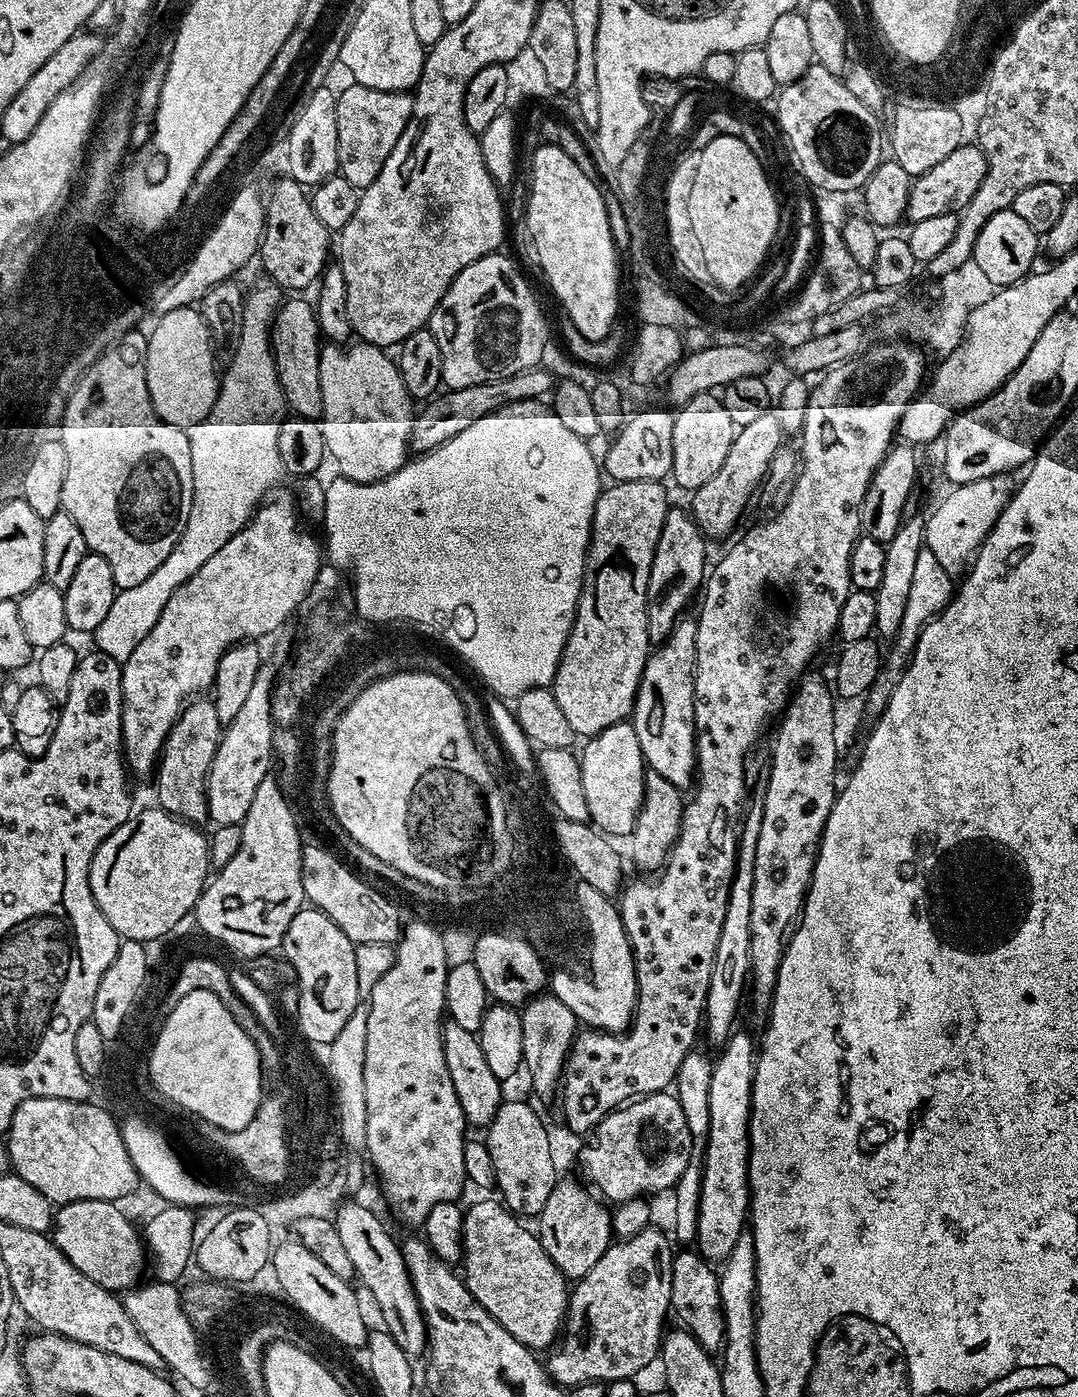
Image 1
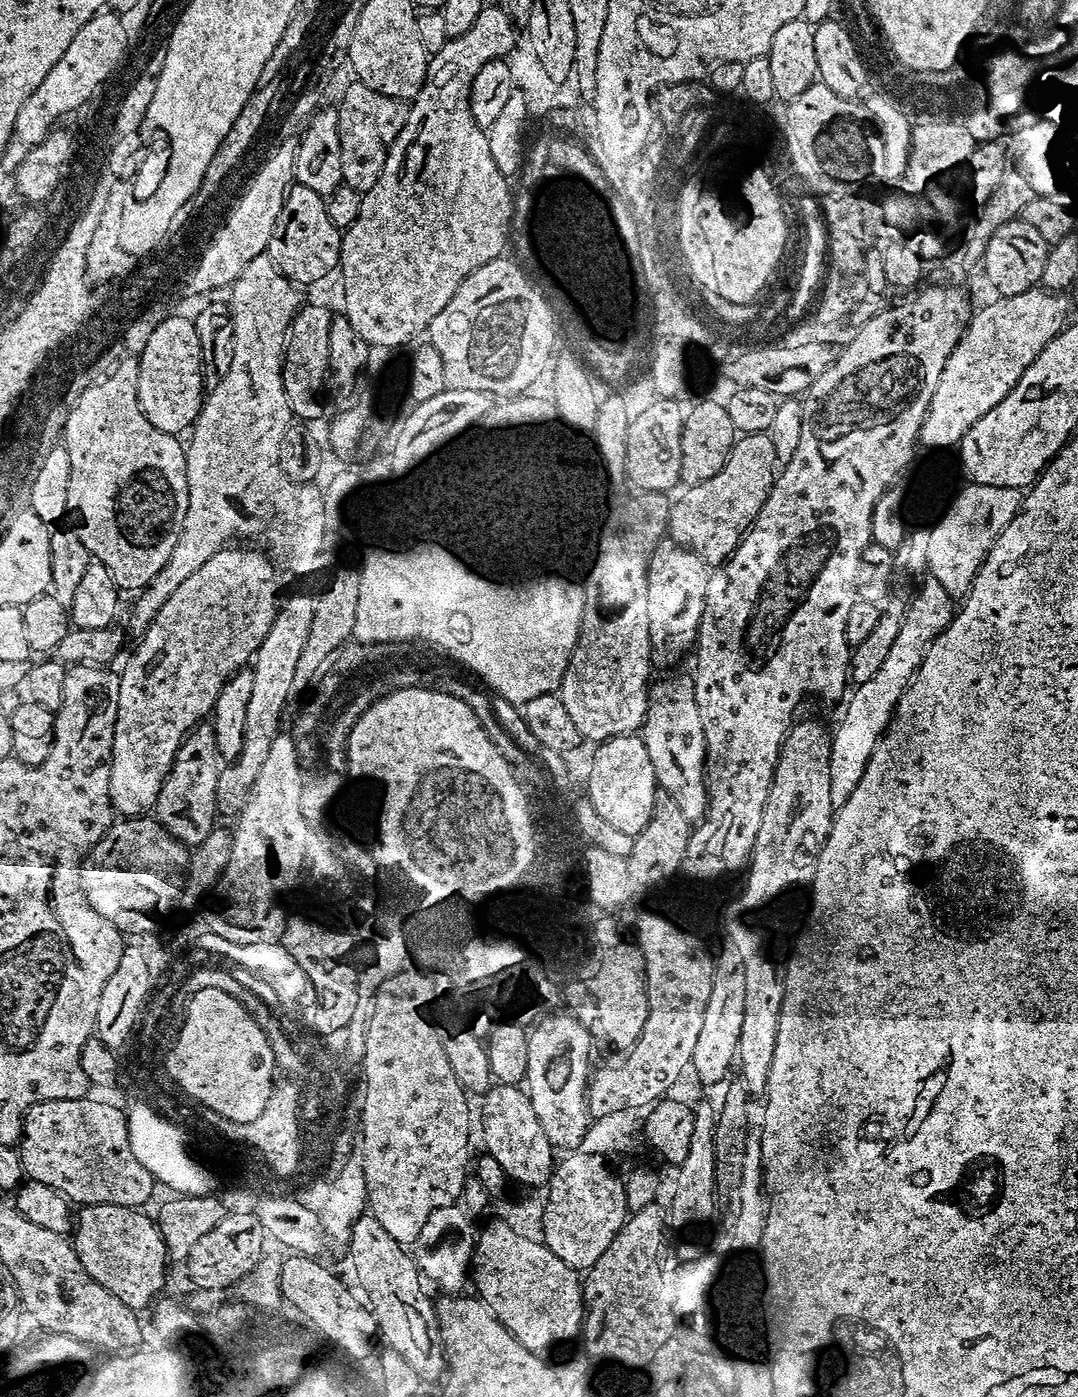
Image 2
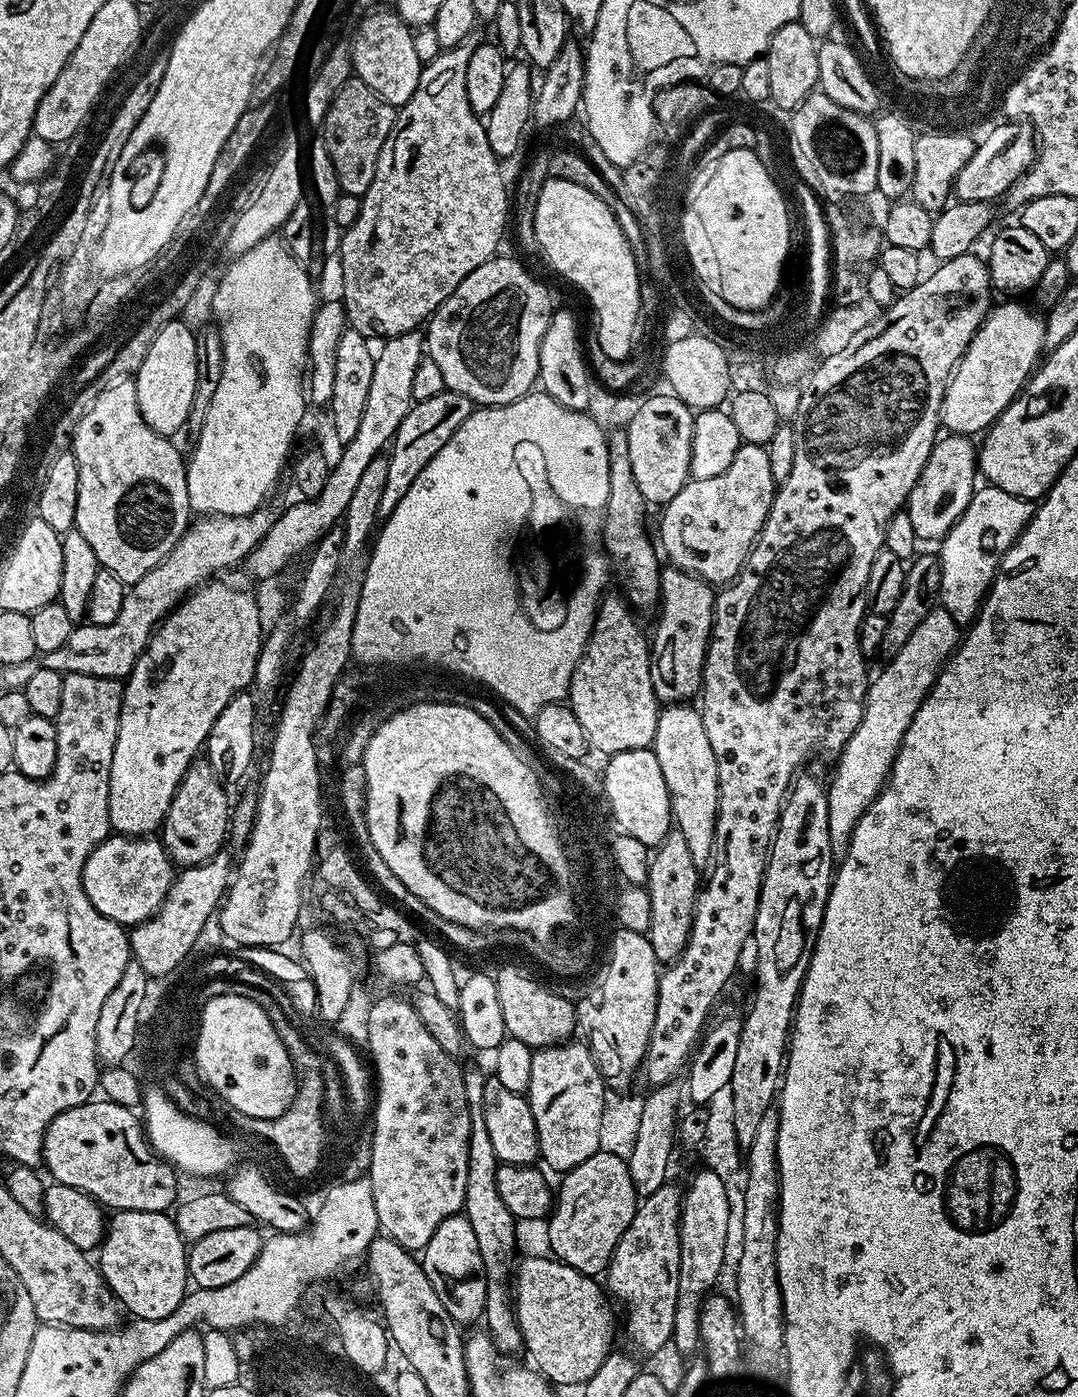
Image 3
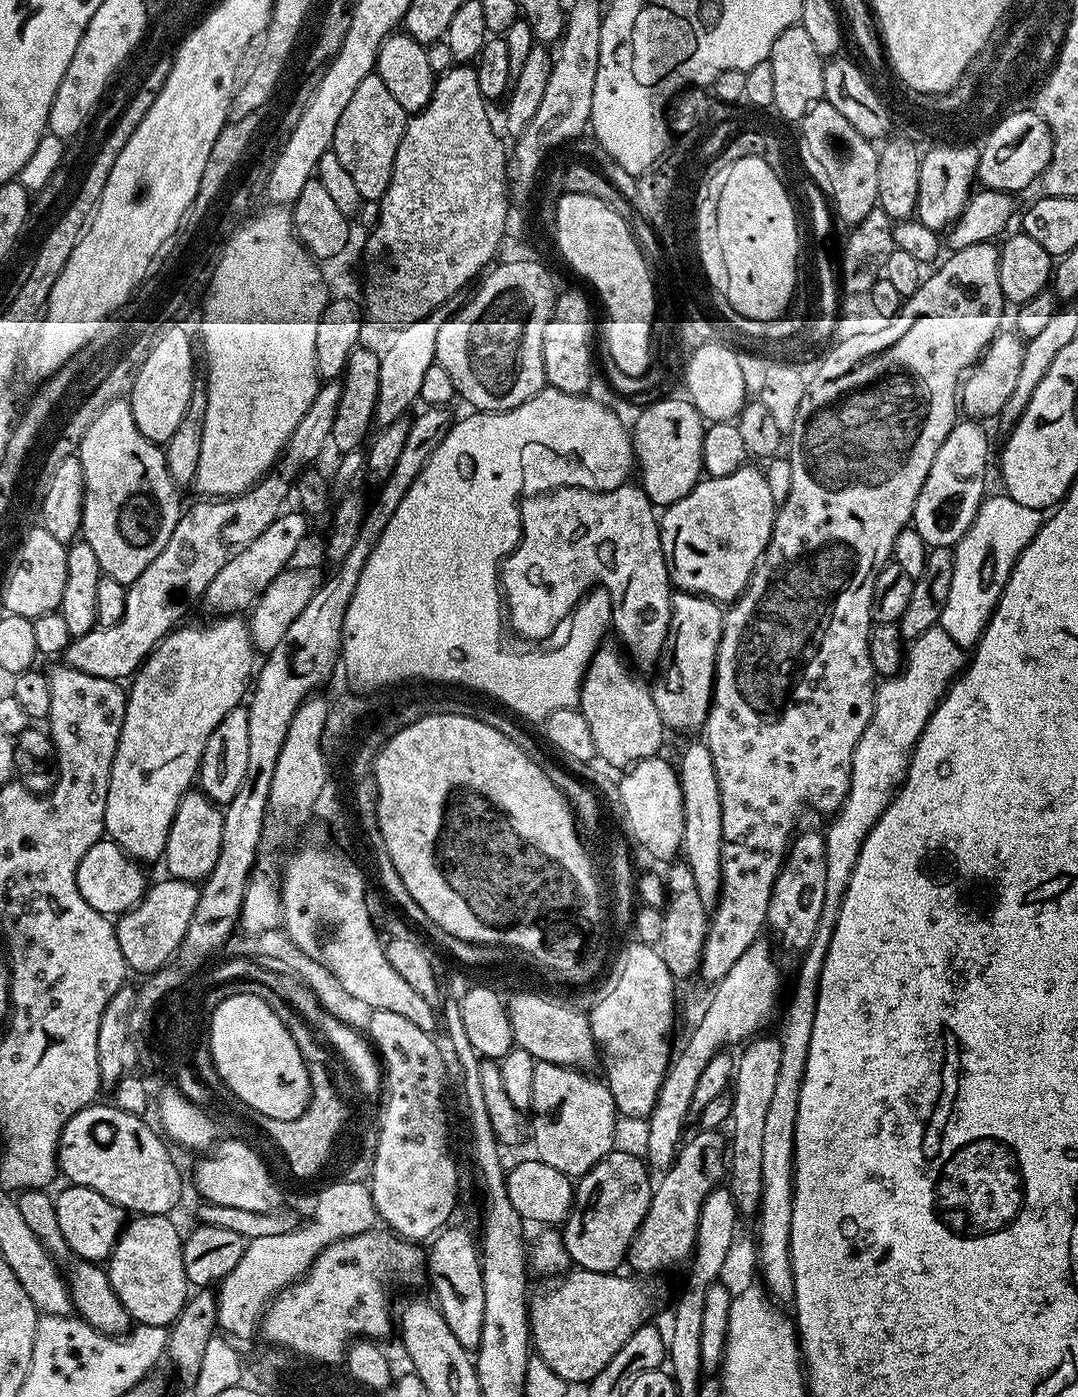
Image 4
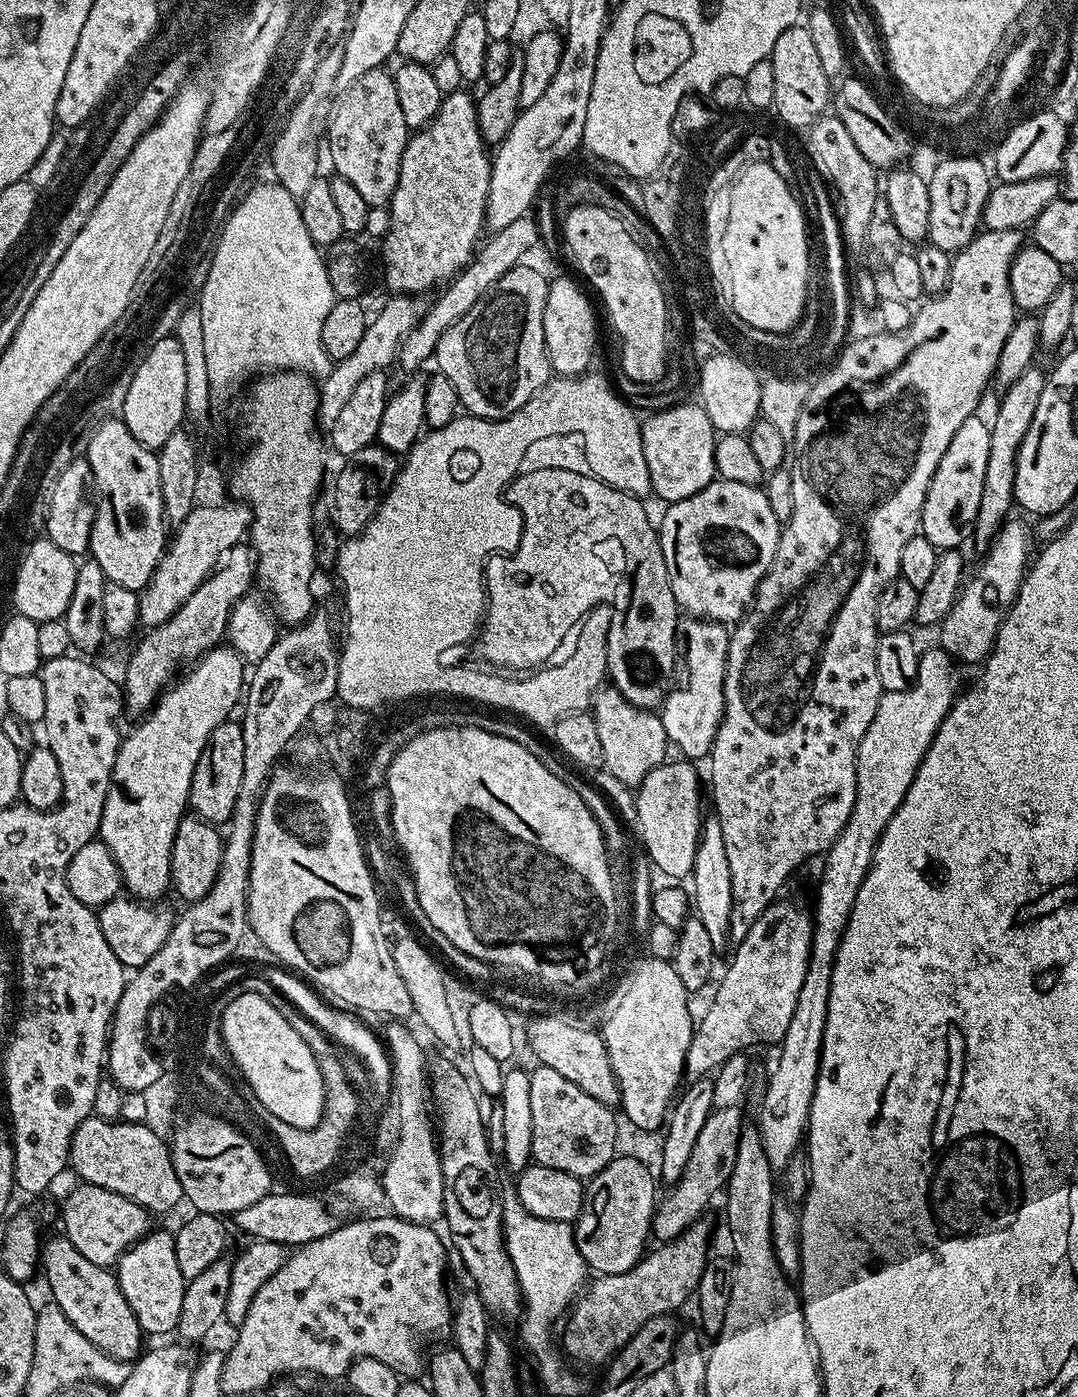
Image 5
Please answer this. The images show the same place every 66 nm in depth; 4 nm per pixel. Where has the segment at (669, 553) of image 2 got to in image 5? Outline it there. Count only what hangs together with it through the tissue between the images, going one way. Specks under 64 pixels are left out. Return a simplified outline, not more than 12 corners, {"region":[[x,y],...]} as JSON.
{"region":[[676,622],[676,670],[658,715],[700,762],[724,717],[730,632]]}

